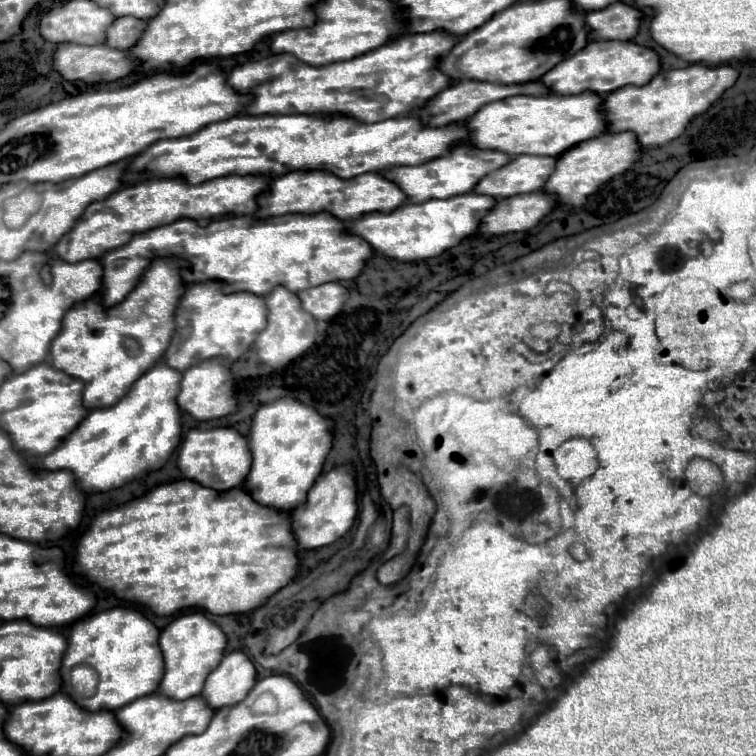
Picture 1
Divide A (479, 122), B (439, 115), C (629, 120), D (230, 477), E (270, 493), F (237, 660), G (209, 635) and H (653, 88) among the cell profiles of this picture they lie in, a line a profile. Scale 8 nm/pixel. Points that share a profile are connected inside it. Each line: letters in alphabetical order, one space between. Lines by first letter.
A
B
C H
D
E
F
G

